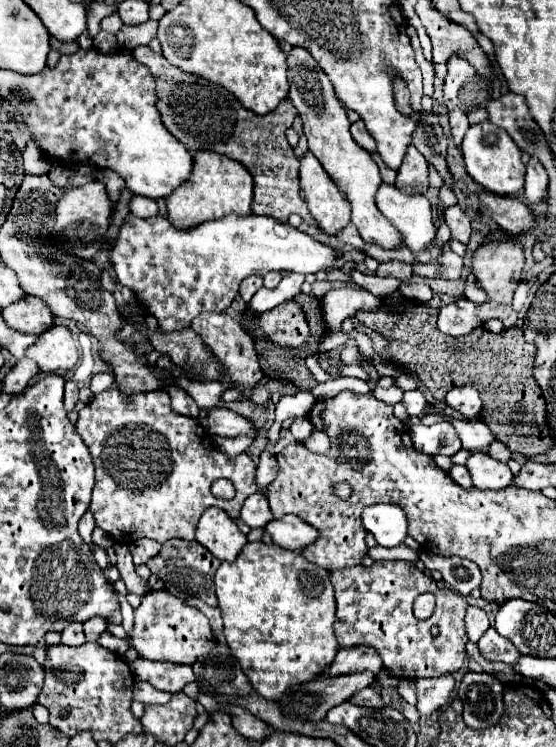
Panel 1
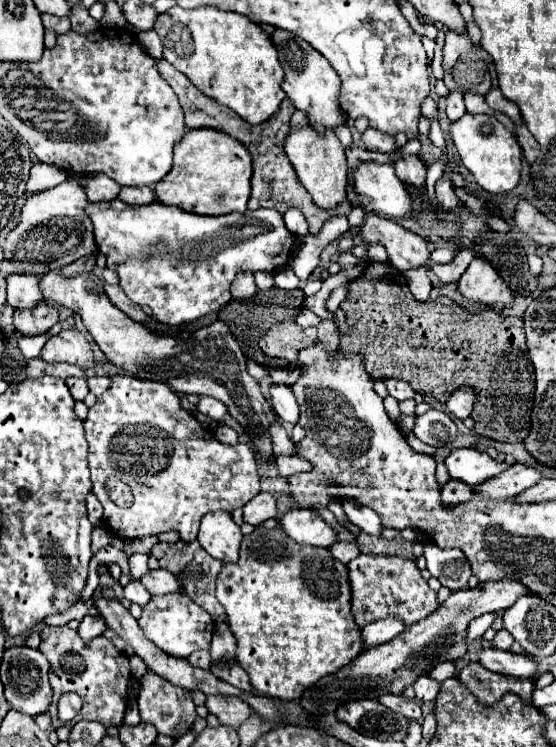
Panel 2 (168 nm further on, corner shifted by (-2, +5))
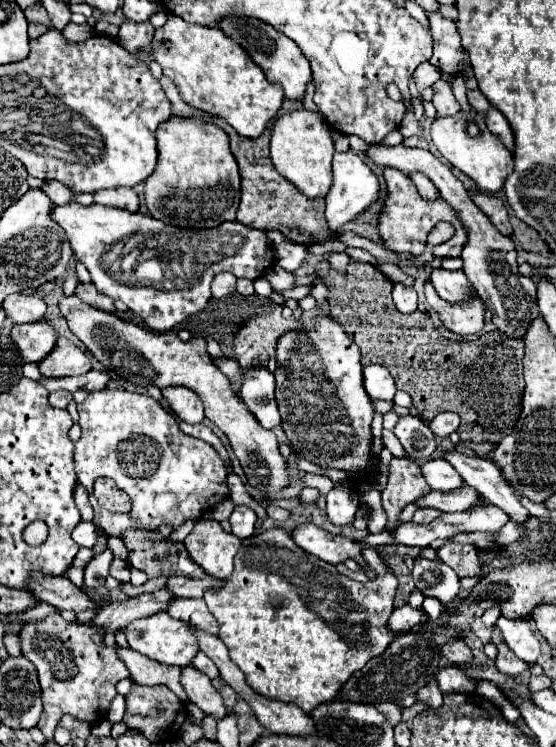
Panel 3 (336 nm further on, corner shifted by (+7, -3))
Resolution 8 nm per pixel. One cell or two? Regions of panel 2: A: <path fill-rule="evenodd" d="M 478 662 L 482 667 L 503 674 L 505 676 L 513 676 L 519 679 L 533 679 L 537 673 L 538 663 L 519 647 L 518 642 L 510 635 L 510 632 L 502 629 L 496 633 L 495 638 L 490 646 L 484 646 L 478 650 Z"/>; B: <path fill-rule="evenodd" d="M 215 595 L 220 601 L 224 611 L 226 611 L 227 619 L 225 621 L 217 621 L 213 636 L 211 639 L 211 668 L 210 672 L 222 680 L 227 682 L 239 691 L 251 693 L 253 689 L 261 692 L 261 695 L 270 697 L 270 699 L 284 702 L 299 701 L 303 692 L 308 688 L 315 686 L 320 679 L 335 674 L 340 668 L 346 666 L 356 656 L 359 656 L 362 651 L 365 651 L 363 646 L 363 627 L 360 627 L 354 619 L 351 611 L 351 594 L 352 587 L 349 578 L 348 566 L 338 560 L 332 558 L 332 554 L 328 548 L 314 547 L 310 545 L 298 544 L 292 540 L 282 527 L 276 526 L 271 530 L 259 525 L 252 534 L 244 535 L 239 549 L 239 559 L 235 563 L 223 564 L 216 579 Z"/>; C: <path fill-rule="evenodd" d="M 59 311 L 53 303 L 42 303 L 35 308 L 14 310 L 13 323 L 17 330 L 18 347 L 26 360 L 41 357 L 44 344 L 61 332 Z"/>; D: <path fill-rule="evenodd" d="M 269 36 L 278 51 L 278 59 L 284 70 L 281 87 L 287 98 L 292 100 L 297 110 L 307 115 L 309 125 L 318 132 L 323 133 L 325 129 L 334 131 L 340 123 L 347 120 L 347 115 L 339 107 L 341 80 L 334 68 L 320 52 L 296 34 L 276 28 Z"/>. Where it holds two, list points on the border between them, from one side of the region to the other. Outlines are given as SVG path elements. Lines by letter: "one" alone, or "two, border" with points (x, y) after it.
A: two, border (490, 646), (513, 653), (524, 653)
B: two, border (226, 620), (235, 640), (235, 660), (245, 671), (253, 688)
C: two, border (58, 323), (45, 334), (35, 336), (19, 335)
D: one

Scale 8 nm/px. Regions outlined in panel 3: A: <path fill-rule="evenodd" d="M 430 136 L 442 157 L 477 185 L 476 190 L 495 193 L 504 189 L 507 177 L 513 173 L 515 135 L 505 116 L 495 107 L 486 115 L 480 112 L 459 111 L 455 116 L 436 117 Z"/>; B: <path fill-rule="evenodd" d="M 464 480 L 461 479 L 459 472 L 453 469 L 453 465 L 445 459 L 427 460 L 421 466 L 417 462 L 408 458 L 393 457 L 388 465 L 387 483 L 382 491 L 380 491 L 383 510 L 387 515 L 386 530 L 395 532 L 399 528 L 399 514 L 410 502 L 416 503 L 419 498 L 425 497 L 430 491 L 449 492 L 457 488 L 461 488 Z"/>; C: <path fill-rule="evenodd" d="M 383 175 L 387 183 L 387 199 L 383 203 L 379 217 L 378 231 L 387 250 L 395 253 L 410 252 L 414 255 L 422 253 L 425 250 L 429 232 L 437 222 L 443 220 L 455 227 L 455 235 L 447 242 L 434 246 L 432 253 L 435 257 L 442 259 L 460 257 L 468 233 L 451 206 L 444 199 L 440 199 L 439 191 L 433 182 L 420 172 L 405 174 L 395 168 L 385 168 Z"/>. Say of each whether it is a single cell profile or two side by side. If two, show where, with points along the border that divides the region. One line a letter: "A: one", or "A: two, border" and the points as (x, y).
A: two, border (484, 115), (486, 127), (511, 153)
B: two, border (420, 466), (420, 472), (431, 490)
C: two, border (408, 174), (408, 177), (421, 196), (427, 200), (439, 199)

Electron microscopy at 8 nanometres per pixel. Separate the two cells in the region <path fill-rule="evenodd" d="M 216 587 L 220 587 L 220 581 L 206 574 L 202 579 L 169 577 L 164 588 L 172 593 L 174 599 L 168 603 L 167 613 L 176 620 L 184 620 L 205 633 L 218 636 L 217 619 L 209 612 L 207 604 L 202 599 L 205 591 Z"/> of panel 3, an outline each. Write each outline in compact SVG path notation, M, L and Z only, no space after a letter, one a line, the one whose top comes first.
M204 575L202 579L172 576L166 579L164 588L176 598L203 598L209 588L220 587L220 581L213 576Z
M176 598L168 603L169 616L176 620L189 622L196 628L200 628L205 633L218 636L219 624L217 619L209 609L207 604L201 598Z

